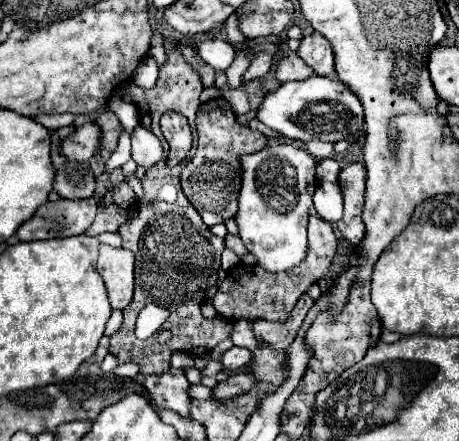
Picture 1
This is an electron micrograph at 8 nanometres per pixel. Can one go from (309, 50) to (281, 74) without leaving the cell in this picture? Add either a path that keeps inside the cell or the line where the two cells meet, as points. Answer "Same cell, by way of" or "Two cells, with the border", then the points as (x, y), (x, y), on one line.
Two cells, with the border (296, 53), (300, 56), (300, 59), (304, 60), (304, 63), (308, 64), (308, 67), (311, 67), (314, 70), (315, 74)

